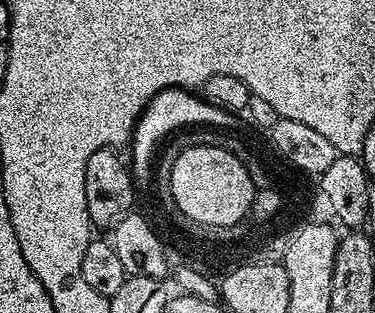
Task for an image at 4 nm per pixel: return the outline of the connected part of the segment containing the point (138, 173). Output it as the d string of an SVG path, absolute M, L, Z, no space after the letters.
M183 87L160 90L151 98L140 114L140 118L133 130L132 149L134 148L134 160L130 162L130 169L133 173L133 185L137 189L148 186L150 188L154 182L154 156L151 156L152 142L149 138L162 138L164 140L182 129L197 126L228 130L232 128L235 122L238 122L235 115L226 112L224 109L214 108L203 97L192 94L195 93Z

